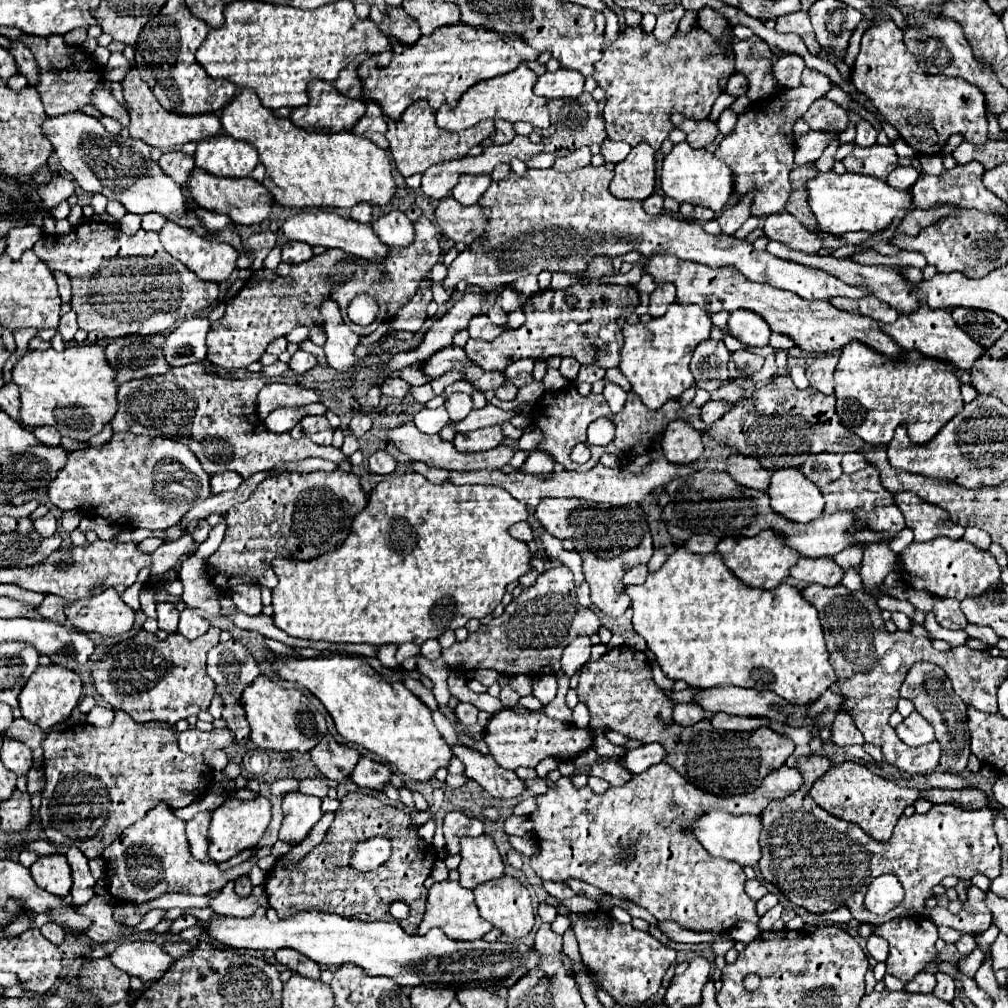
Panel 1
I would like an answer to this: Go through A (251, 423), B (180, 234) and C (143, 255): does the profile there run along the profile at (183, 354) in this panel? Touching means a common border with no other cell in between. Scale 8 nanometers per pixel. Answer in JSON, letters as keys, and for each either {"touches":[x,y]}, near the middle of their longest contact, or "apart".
{"A":{"touches":[187,364]},"B":"apart","C":{"touches":[181,321]}}

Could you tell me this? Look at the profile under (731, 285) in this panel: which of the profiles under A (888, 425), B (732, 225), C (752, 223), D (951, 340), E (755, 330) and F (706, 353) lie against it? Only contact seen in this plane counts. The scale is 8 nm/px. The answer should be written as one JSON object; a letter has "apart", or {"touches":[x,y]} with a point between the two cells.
{"A":{"touches":[872,348]},"B":"apart","C":"apart","D":{"touches":[890,337]},"E":{"touches":[755,313]},"F":"apart"}

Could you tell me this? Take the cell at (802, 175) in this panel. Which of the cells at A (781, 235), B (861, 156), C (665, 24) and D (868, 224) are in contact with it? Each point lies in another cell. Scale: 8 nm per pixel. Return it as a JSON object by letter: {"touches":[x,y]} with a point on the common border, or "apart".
{"A":{"touches":[797,220]},"B":"apart","C":"apart","D":{"touches":[808,201]}}

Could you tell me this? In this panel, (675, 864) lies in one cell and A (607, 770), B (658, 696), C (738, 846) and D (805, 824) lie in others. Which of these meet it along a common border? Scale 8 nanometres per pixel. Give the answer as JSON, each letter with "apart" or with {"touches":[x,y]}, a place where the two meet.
{"A":{"touches":[624,783]},"B":{"touches":[720,794]},"C":{"touches":[702,843]},"D":{"touches":[787,794]}}

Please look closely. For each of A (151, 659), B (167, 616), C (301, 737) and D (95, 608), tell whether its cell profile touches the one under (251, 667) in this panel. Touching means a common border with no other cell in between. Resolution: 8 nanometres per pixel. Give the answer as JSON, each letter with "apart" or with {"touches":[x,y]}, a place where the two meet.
{"A":{"touches":[206,667]},"B":"apart","C":{"touches":[242,707]},"D":"apart"}

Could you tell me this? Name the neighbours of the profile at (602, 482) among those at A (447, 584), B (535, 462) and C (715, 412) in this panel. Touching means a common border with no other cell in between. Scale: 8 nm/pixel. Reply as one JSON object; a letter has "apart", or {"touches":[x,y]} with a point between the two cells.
{"A":{"touches":[491,485]},"B":{"touches":[535,474]},"C":"apart"}

